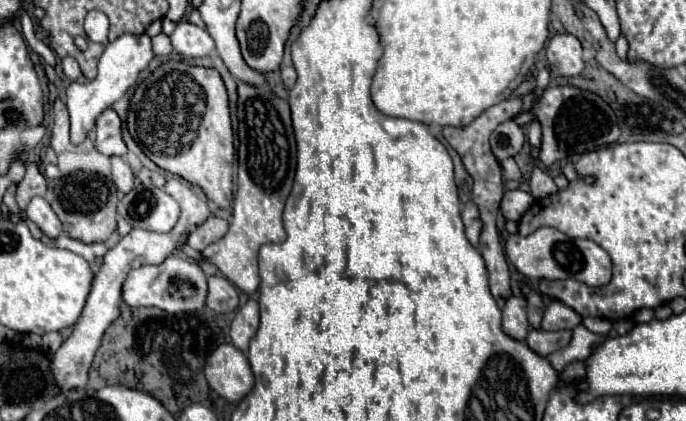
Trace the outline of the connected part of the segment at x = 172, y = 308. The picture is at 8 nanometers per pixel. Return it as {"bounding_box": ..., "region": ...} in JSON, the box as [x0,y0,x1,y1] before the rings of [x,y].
{"bounding_box":[123,255,207,315],"region":[[[169,255],[159,265],[141,265],[129,271],[123,285],[123,301],[131,307],[159,307],[171,315],[191,313],[205,307],[207,299],[207,275],[197,261]]]}

